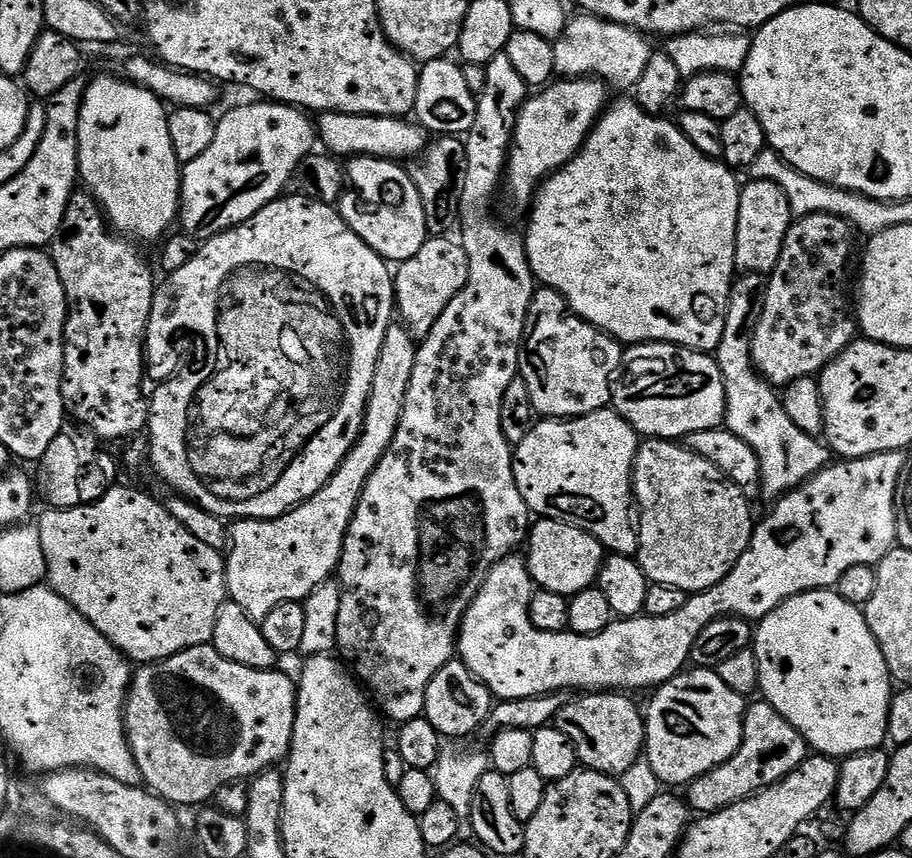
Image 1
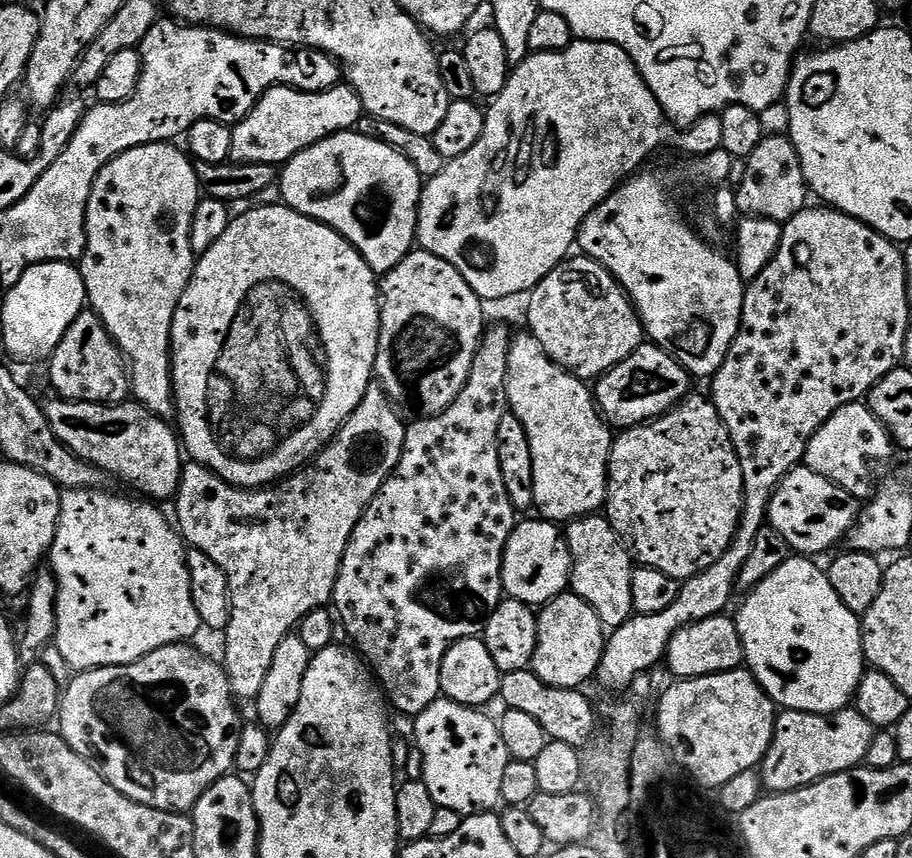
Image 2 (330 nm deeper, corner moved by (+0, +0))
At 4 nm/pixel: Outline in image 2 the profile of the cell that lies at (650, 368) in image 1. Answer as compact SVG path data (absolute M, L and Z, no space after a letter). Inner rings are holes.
M645 342L638 350L634 350L634 354L630 354L630 358L626 358L595 381L594 395L605 421L613 429L623 430L634 428L638 424L646 424L649 420L672 411L685 396L693 391L692 384L694 384L693 377L689 376L688 371L670 353L664 352L656 344Z

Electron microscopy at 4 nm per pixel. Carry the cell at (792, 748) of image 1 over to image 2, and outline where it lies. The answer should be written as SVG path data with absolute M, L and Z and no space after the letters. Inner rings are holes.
M855 706L831 715L781 711L776 718L772 745L766 750L764 762L758 769L760 783L769 793L793 792L827 776L859 768L867 761L870 742L876 733L877 729L858 714Z

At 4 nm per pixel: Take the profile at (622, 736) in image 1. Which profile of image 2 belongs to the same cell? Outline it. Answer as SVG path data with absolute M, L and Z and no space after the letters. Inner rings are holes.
M514 670L501 675L498 700L504 703L505 709L513 708L522 710L522 714L530 714L530 718L535 718L538 726L546 730L549 740L566 742L580 750L592 740L598 729L597 709L594 706L592 709L584 694L575 688L552 688L530 670Z

